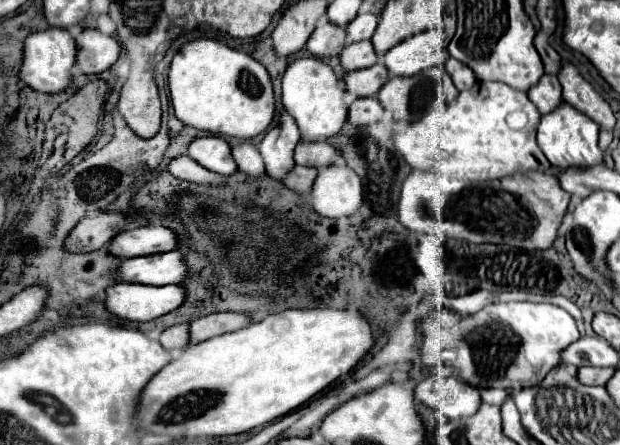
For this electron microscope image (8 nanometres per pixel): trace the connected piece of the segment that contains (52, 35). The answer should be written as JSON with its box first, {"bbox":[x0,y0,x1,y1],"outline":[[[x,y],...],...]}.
{"bbox":[20,29,76,93],"outline":[[[66,29],[36,31],[24,41],[24,65],[20,79],[30,87],[40,87],[42,93],[62,93],[72,83],[72,65],[76,61],[76,43]]]}

